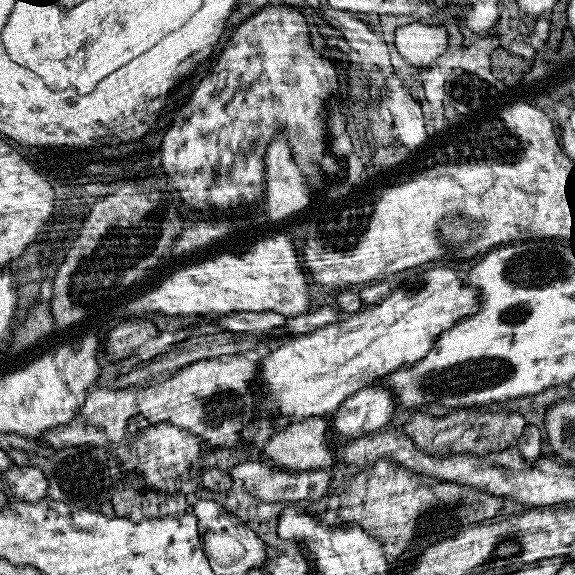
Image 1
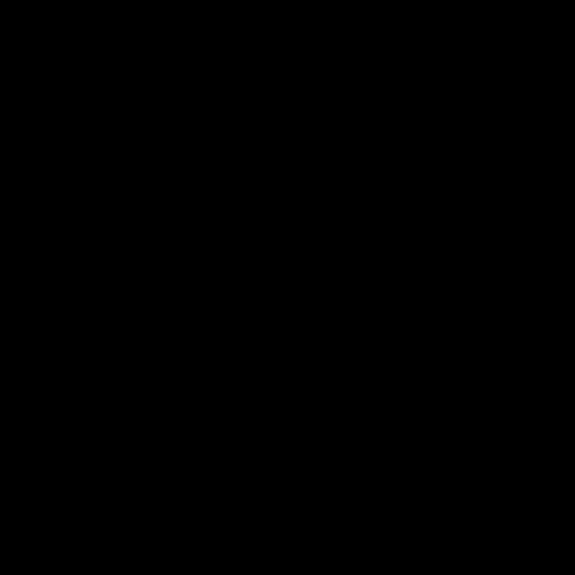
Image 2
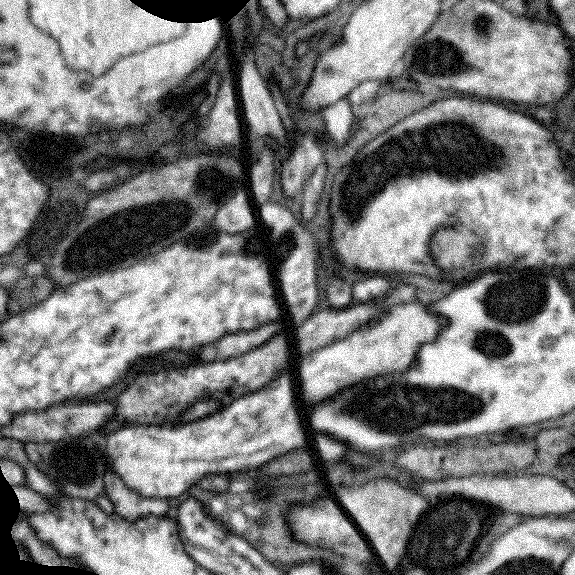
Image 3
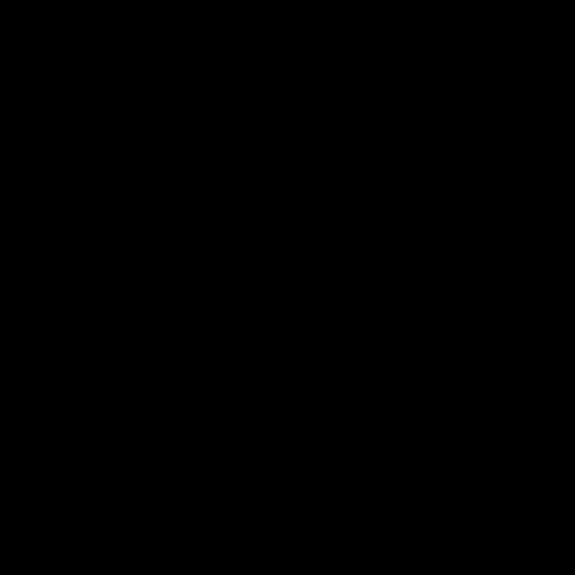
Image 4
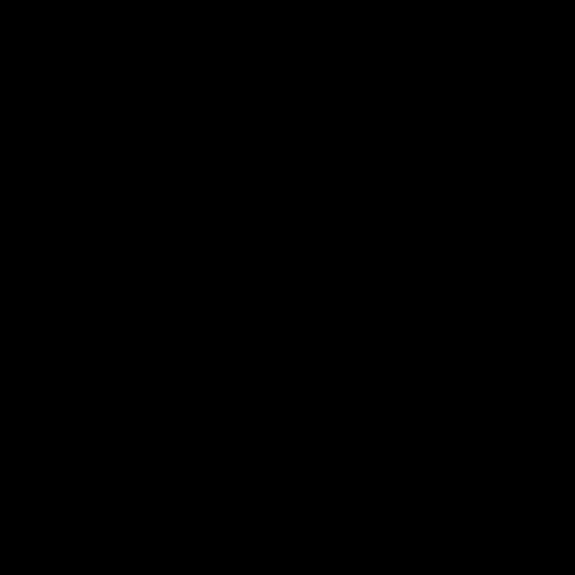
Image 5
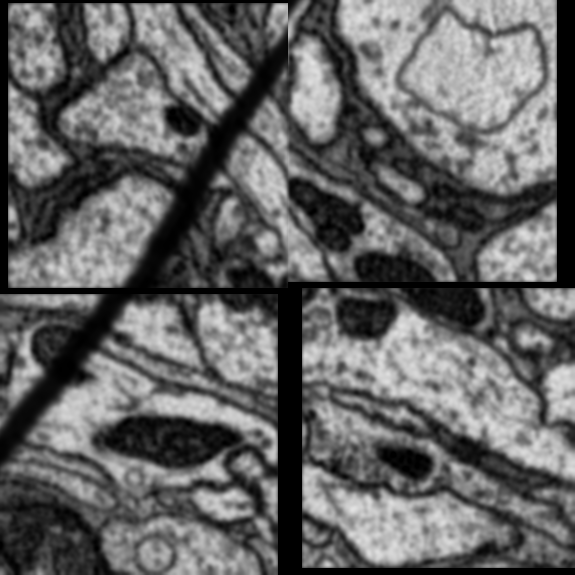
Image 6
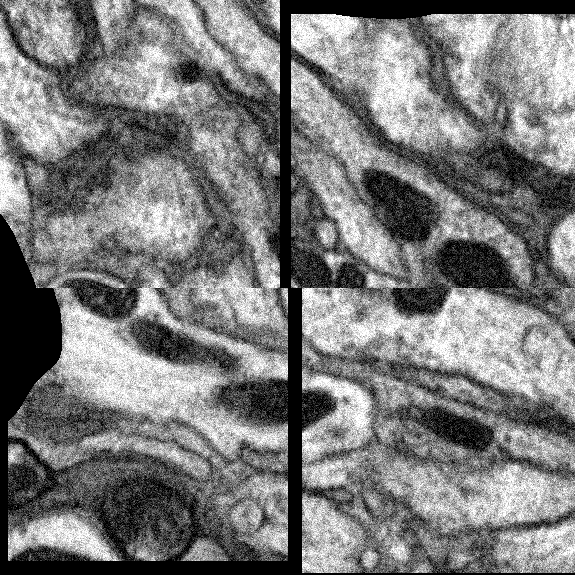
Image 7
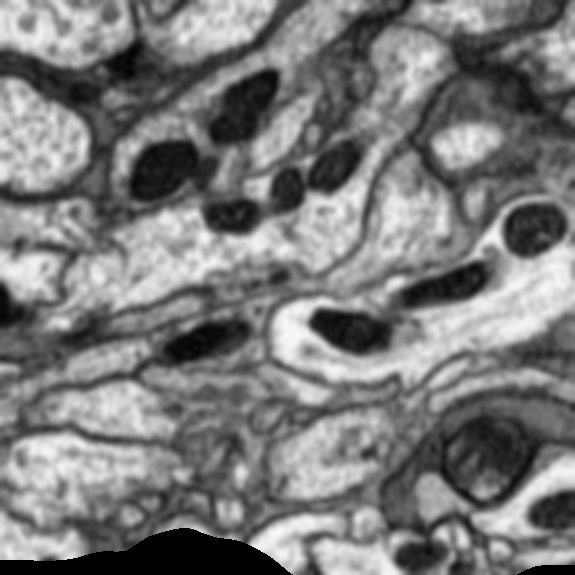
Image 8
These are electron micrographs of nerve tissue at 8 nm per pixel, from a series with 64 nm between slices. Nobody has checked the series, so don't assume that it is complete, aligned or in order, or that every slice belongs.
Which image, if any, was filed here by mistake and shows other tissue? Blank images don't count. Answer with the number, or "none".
none

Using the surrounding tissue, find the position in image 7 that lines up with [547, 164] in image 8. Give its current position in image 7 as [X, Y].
[80, 241]

